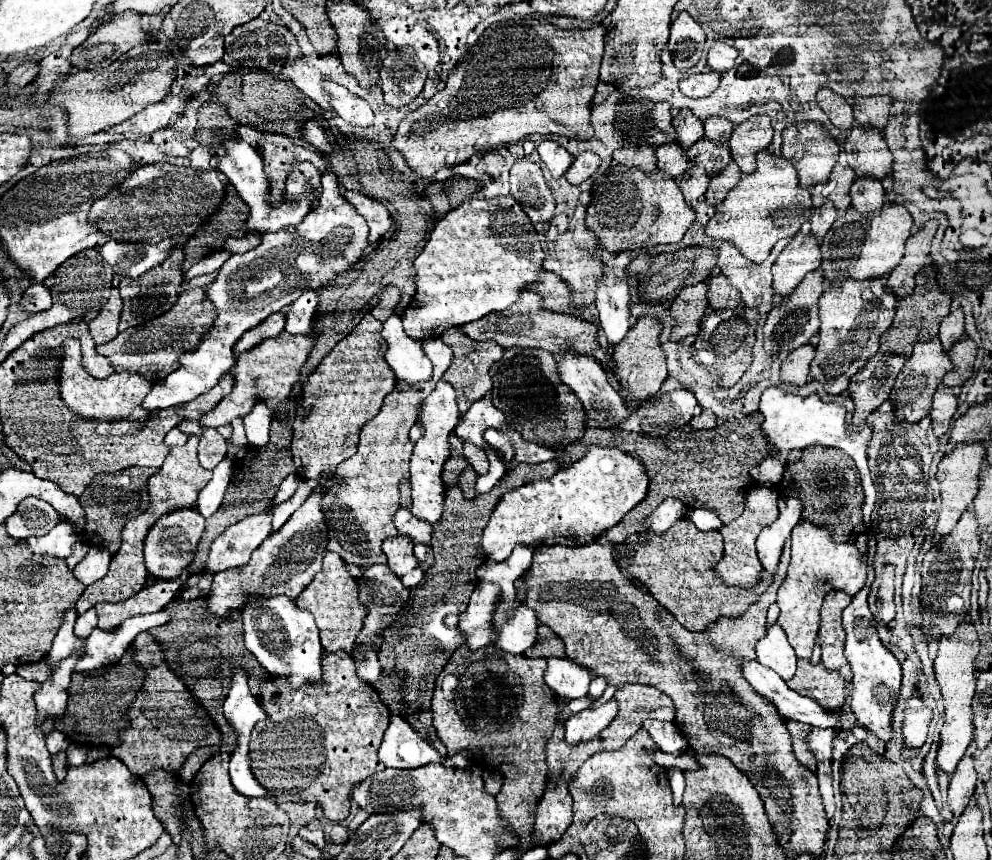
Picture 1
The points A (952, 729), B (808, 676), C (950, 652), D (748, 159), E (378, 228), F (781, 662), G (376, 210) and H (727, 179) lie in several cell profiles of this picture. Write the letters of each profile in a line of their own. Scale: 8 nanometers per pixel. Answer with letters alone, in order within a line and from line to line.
A C
B
D
E G
F
H

